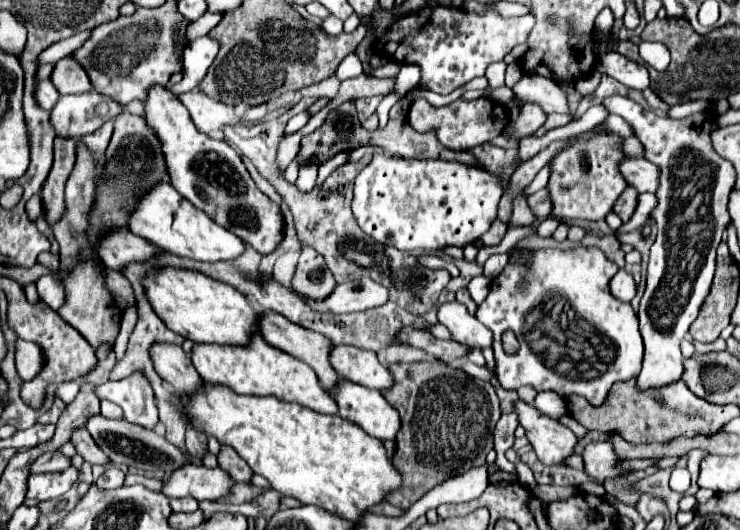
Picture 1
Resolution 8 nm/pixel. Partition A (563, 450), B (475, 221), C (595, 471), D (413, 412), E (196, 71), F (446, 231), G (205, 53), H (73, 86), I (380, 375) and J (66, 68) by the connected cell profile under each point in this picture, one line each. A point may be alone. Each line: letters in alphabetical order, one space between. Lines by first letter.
A
B F
C
D
E G
H J
I

